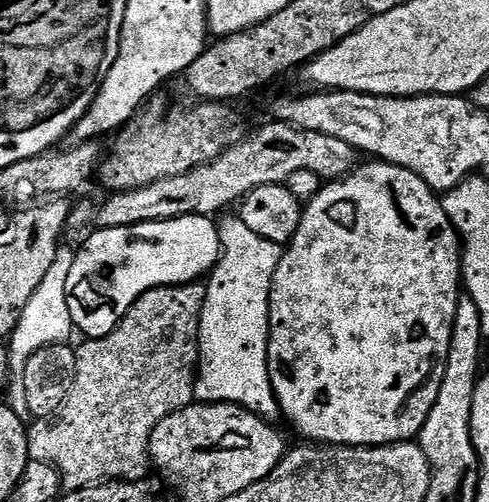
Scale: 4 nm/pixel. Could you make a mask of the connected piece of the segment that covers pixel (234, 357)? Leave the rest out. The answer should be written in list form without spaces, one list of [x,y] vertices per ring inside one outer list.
[[[238,217],[232,219],[221,218],[218,223],[218,230],[220,232],[220,258],[217,259],[215,267],[212,268],[210,274],[207,276],[208,291],[203,292],[202,306],[198,318],[198,351],[200,347],[200,367],[195,368],[194,371],[194,395],[199,402],[202,403],[235,403],[236,406],[245,409],[256,409],[256,406],[263,401],[264,398],[269,398],[270,384],[268,381],[268,328],[262,322],[262,317],[267,316],[268,313],[268,289],[272,285],[272,272],[278,262],[277,252],[266,242],[265,239],[260,239],[257,235],[252,235]]]

